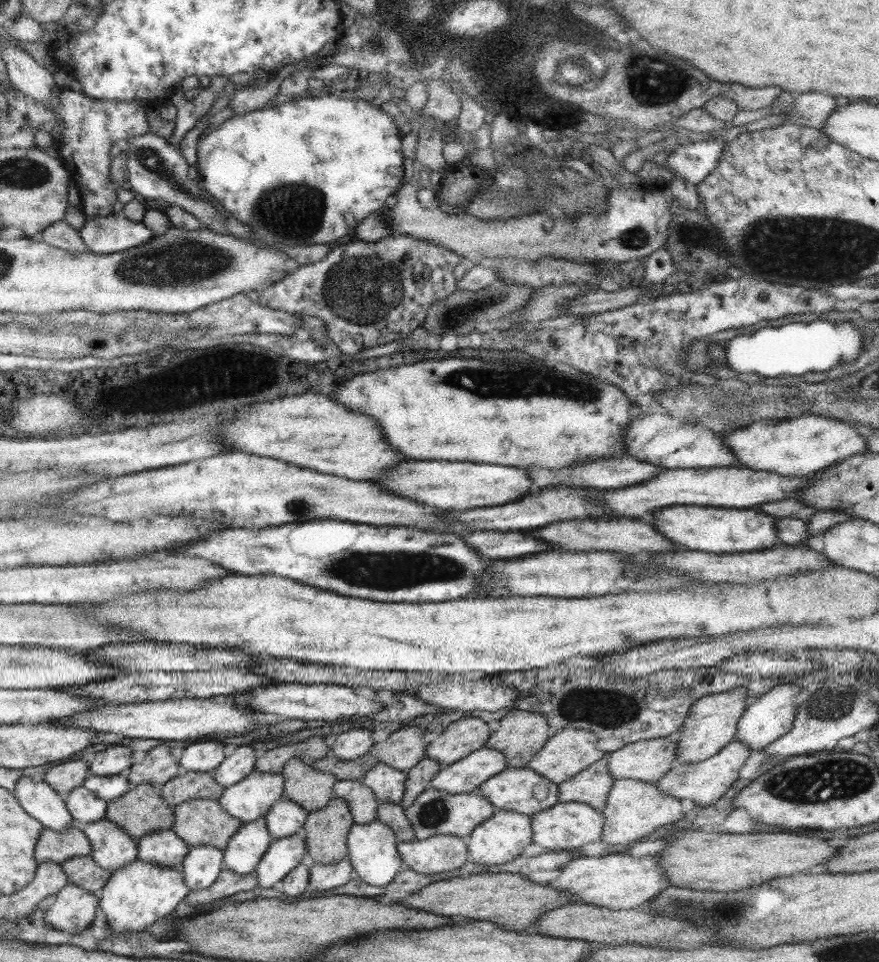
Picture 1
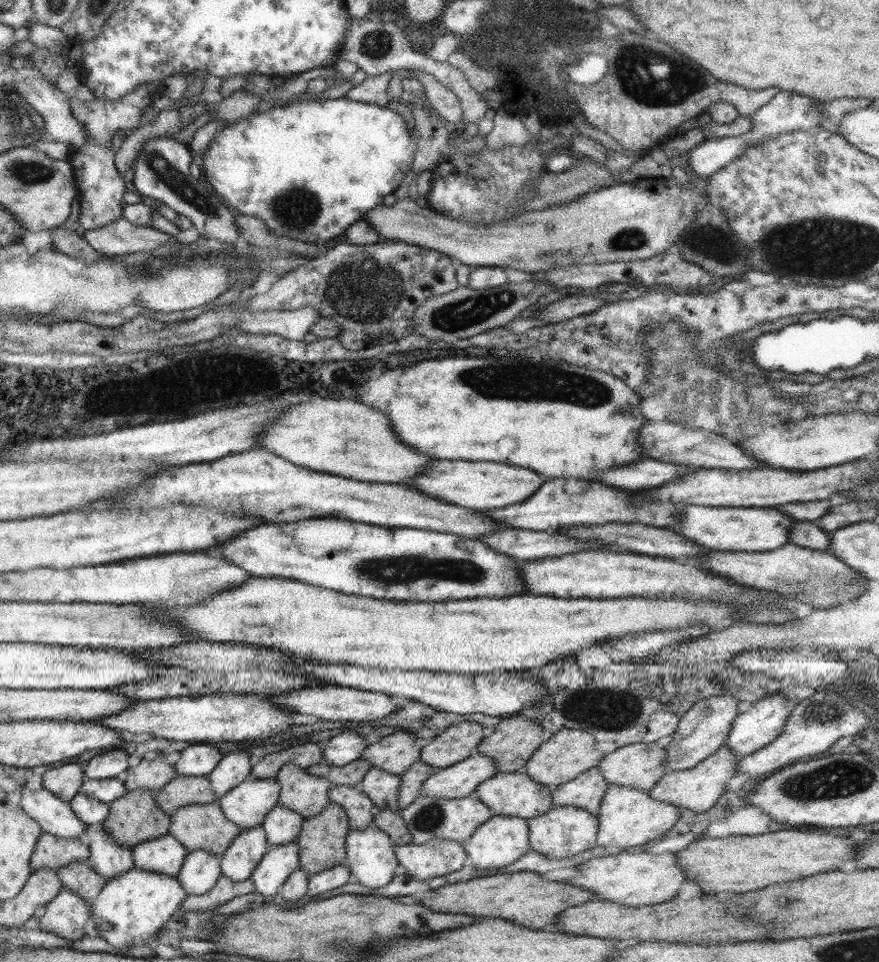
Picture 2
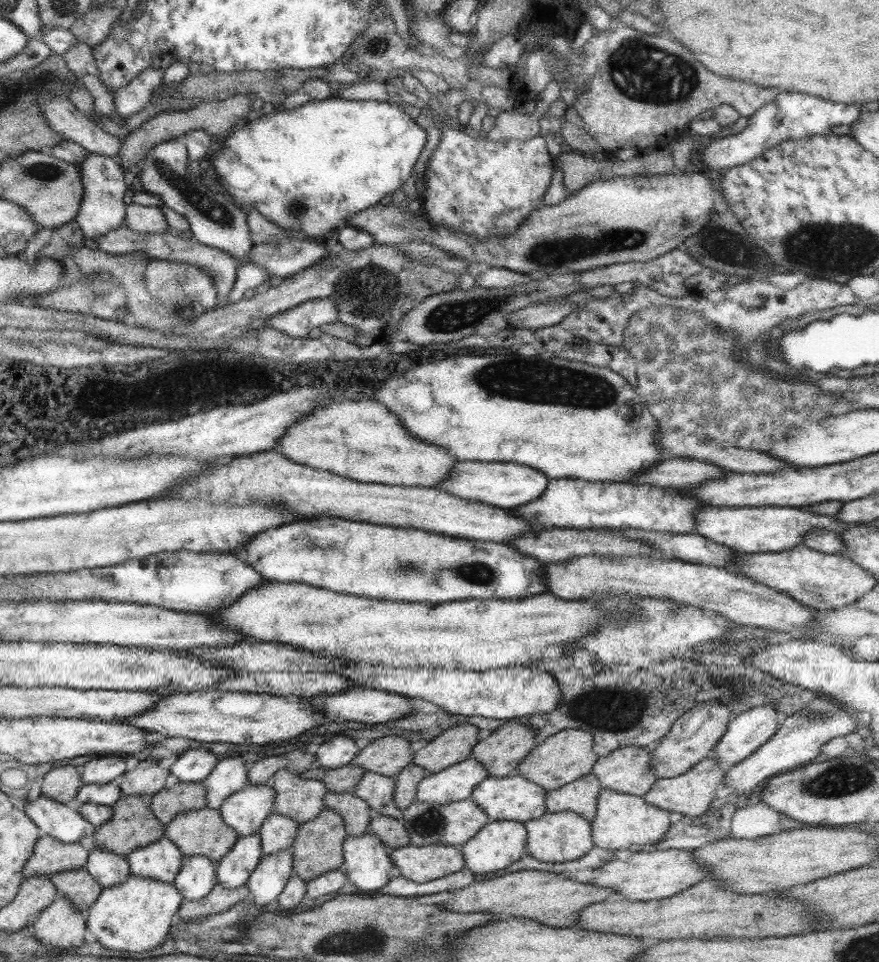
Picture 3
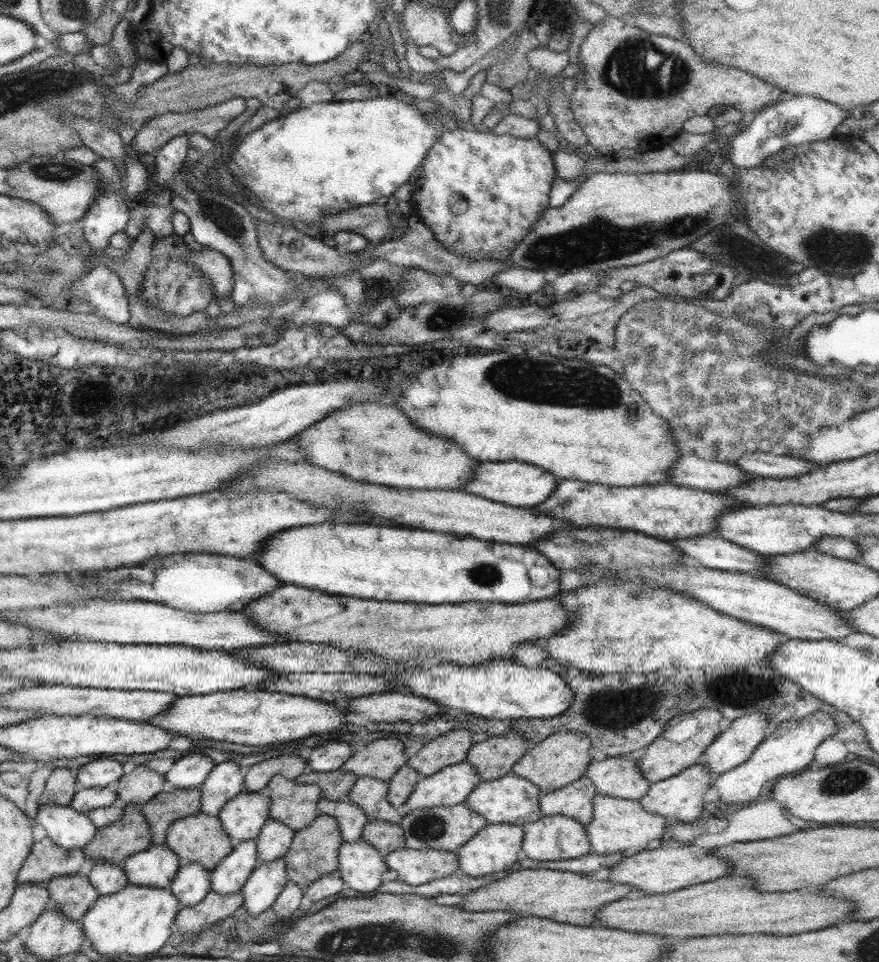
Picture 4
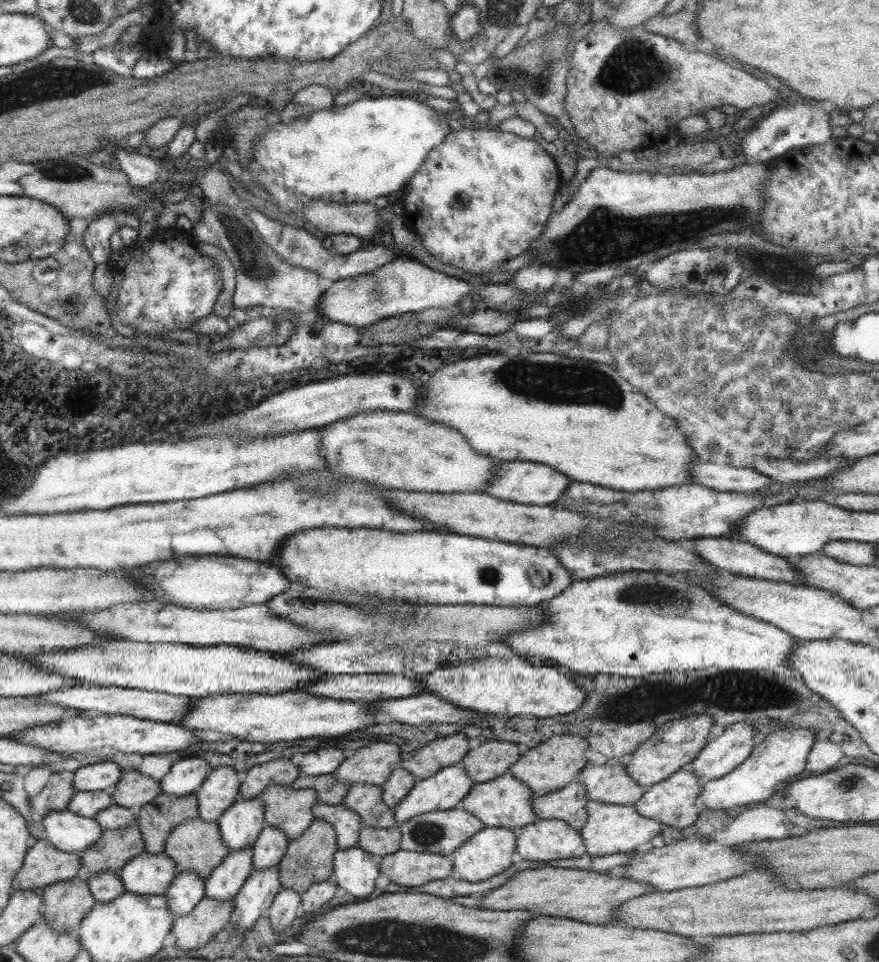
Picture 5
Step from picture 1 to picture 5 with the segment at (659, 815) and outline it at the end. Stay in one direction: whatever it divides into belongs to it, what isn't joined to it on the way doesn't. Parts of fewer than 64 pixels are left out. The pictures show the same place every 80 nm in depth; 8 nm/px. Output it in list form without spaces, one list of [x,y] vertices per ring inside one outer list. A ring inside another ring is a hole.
[[[589,800],[586,803],[587,824],[579,833],[582,835],[588,856],[604,856],[614,853],[634,853],[640,844],[650,842],[662,832],[662,824],[651,818],[643,817],[634,805],[610,804]]]

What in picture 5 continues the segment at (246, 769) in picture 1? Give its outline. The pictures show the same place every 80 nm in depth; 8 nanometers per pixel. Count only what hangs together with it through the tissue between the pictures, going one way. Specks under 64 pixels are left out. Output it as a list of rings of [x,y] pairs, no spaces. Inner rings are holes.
[[[228,765],[210,769],[204,783],[194,792],[200,817],[216,823],[224,810],[240,796],[241,783],[237,775],[236,769]]]

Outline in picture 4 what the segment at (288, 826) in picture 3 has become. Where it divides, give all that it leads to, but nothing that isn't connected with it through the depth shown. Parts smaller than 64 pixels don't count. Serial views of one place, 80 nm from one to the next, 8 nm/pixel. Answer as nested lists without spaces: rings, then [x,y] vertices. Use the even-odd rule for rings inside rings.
[[[268,818],[256,838],[260,862],[270,862],[283,857],[293,841],[295,832],[286,823]]]

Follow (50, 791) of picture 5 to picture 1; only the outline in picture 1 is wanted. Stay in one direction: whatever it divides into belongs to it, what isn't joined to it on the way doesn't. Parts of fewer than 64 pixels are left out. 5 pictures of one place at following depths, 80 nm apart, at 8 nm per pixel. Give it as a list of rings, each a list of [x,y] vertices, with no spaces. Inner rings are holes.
[[[82,759],[64,762],[50,767],[43,780],[65,797],[72,789],[84,784],[90,776],[88,769],[88,762]]]

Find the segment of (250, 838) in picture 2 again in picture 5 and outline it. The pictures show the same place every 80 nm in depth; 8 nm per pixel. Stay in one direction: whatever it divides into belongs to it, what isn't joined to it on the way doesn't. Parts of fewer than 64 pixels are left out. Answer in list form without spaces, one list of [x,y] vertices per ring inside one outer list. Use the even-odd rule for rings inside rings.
[[[231,850],[205,880],[205,896],[219,901],[230,900],[254,871],[253,850]]]

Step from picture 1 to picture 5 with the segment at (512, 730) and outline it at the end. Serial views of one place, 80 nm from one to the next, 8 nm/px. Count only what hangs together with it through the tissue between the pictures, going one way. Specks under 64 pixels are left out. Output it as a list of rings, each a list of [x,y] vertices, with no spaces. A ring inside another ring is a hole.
[[[488,739],[469,750],[460,766],[473,783],[489,782],[506,775],[508,769],[521,757],[515,742]]]

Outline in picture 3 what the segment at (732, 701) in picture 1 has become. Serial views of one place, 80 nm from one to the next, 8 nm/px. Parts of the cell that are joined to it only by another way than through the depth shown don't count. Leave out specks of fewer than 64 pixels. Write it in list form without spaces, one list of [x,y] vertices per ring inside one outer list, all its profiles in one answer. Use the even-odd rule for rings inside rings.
[[[710,702],[698,703],[694,708],[682,714],[672,724],[668,734],[661,739],[660,745],[652,751],[653,757],[650,762],[652,772],[658,779],[672,778],[686,773],[703,758],[710,756],[726,732],[730,715],[731,710],[726,708],[725,703],[711,705]]]

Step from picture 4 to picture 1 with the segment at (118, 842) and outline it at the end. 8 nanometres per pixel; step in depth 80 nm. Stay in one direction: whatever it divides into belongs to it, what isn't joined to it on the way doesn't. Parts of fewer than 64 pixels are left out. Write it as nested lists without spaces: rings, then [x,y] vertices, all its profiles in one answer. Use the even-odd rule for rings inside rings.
[[[154,785],[131,786],[121,797],[107,803],[106,818],[138,840],[155,830],[168,830],[175,823],[175,807],[170,806],[154,790]]]

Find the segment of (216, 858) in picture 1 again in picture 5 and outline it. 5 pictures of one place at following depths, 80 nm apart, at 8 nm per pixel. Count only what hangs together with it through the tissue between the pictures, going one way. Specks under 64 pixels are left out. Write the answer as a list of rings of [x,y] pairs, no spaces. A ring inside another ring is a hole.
[[[180,871],[164,896],[174,917],[190,914],[205,897],[205,880],[198,877],[194,871]]]

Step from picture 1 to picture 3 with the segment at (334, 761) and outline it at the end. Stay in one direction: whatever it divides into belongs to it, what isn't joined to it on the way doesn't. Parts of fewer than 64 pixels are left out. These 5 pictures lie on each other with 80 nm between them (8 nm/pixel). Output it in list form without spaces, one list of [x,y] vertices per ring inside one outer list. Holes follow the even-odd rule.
[[[348,763],[340,768],[324,768],[314,765],[306,769],[300,776],[306,780],[320,780],[326,785],[328,791],[343,793],[352,791],[360,783],[364,774],[364,769]]]

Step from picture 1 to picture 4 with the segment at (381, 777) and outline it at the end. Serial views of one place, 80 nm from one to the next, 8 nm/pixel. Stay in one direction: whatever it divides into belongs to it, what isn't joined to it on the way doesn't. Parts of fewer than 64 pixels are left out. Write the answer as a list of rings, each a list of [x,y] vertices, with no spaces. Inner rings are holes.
[[[359,778],[346,796],[362,808],[368,821],[385,820],[399,825],[403,815],[387,799],[389,784],[376,778]]]

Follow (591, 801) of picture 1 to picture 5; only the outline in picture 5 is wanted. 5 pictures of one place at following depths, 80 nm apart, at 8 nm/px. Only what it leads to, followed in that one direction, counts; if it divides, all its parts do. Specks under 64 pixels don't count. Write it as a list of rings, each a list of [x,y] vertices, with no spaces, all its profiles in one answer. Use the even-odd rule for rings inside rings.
[[[577,779],[561,789],[535,797],[533,809],[538,819],[560,819],[579,832],[587,824],[588,801],[587,790]]]

